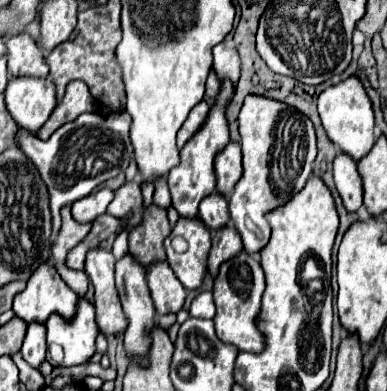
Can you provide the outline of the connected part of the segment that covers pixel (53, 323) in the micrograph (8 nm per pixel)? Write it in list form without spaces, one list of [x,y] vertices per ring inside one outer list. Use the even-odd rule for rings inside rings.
[[[80,296],[76,314],[72,318],[64,318],[54,312],[46,320],[46,359],[53,367],[58,367],[52,361],[48,350],[52,344],[56,344],[64,348],[64,362],[61,366],[84,364],[96,352],[96,336],[98,326],[94,320],[94,304],[86,296]]]

